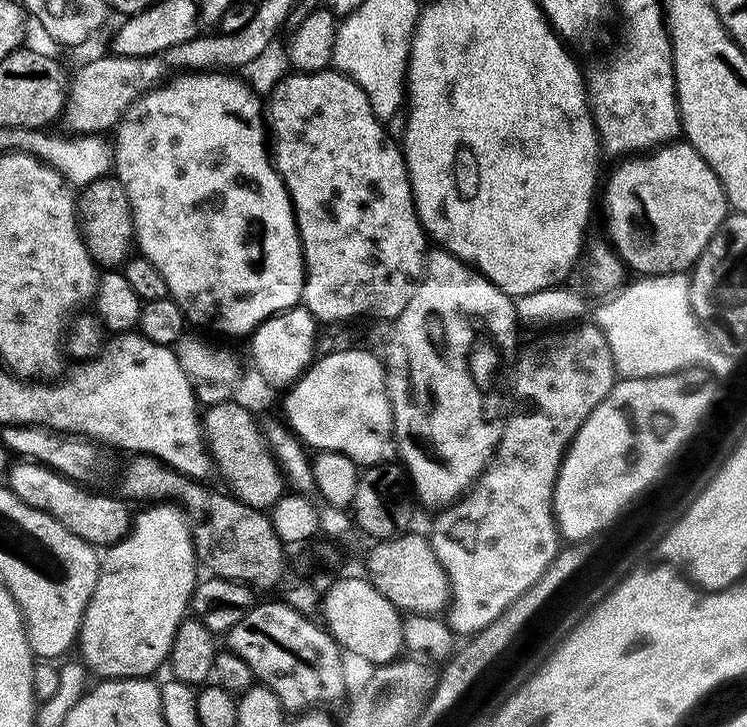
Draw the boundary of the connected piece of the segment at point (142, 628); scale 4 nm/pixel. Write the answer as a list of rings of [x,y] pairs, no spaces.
[[[152,502],[139,513],[134,516],[134,523],[128,534],[116,544],[107,545],[106,551],[100,556],[100,573],[98,574],[98,582],[94,586],[94,594],[90,598],[90,602],[84,611],[84,621],[80,624],[80,634],[78,637],[78,649],[84,657],[83,663],[86,665],[89,673],[95,674],[97,677],[106,680],[134,680],[137,678],[148,678],[160,668],[169,659],[171,654],[172,643],[175,641],[175,634],[179,626],[190,612],[192,603],[192,592],[198,583],[198,575],[196,576],[196,568],[198,569],[198,561],[196,558],[196,548],[192,544],[192,526],[188,520],[188,514],[183,507],[176,502]]]

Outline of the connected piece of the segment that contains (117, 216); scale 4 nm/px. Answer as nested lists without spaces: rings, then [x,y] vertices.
[[[108,174],[87,184],[79,193],[77,213],[88,252],[97,265],[104,268],[121,267],[133,253],[136,244],[132,207],[122,182]]]

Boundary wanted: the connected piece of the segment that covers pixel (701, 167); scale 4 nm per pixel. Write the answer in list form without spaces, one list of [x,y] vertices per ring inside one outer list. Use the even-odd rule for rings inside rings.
[[[673,142],[663,145],[655,150],[649,150],[643,154],[633,154],[627,158],[621,159],[620,164],[608,176],[608,185],[603,185],[602,196],[604,192],[604,224],[608,227],[606,233],[607,239],[616,250],[616,255],[624,261],[629,269],[632,268],[638,272],[641,277],[666,275],[669,272],[687,273],[695,264],[696,259],[706,250],[710,238],[724,225],[725,218],[730,215],[730,205],[727,194],[724,192],[723,184],[715,174],[715,170],[700,156],[698,150],[691,147],[687,142]]]

